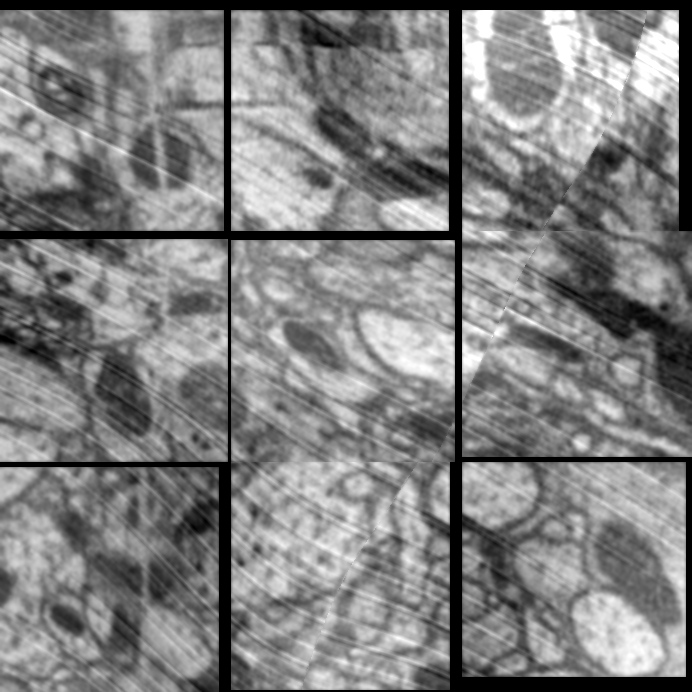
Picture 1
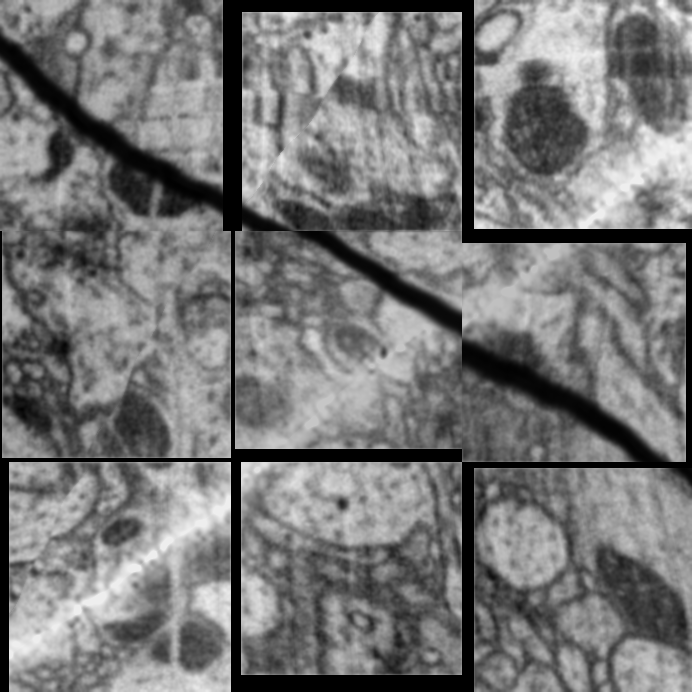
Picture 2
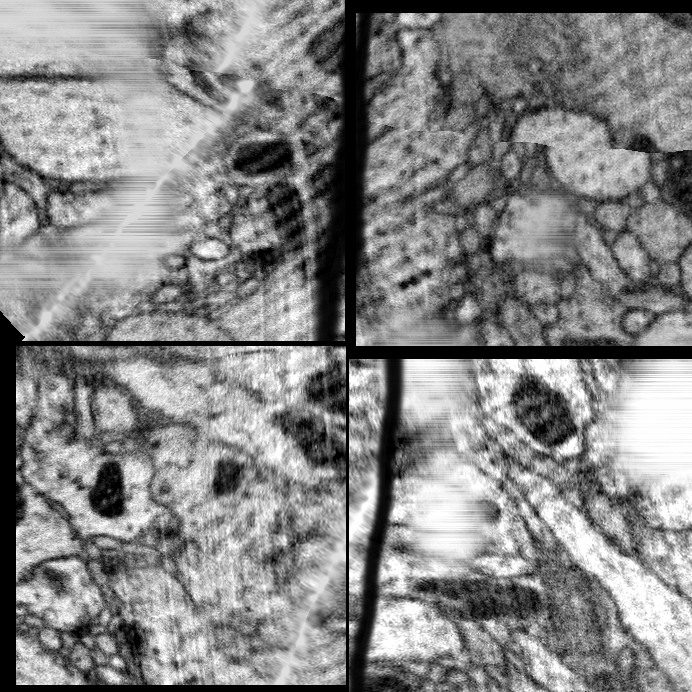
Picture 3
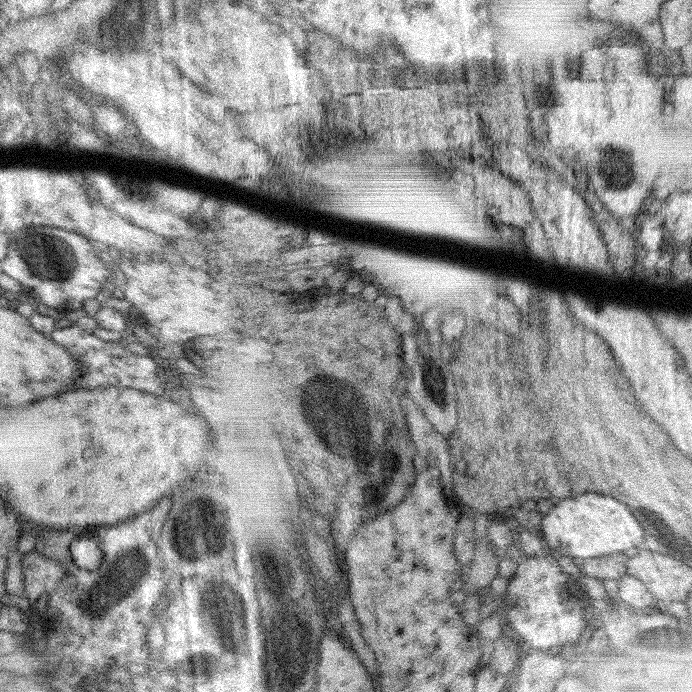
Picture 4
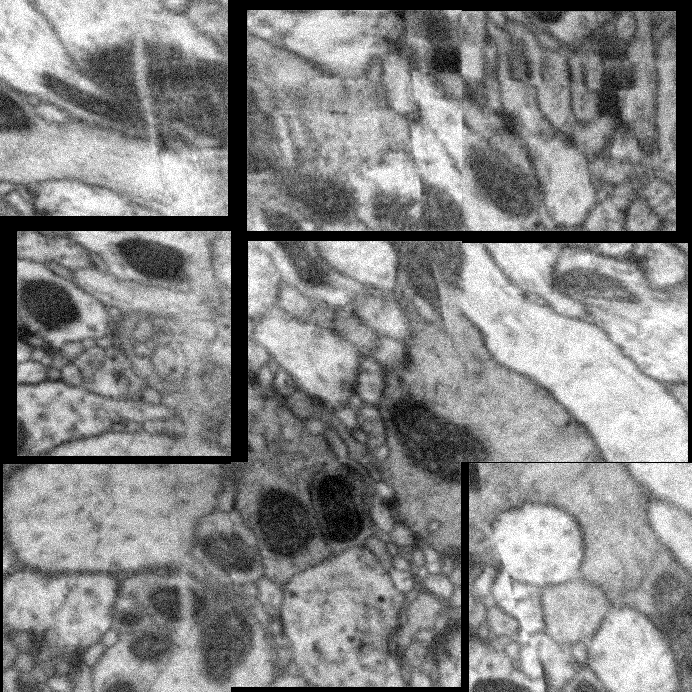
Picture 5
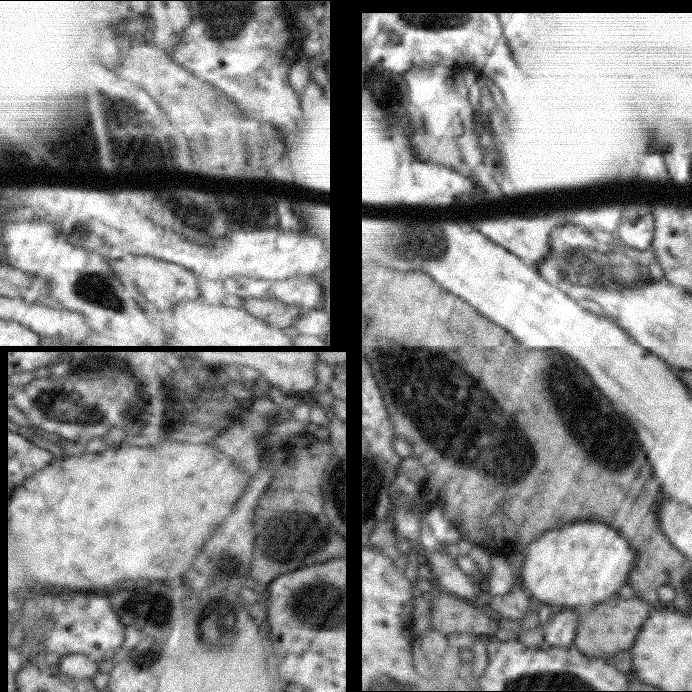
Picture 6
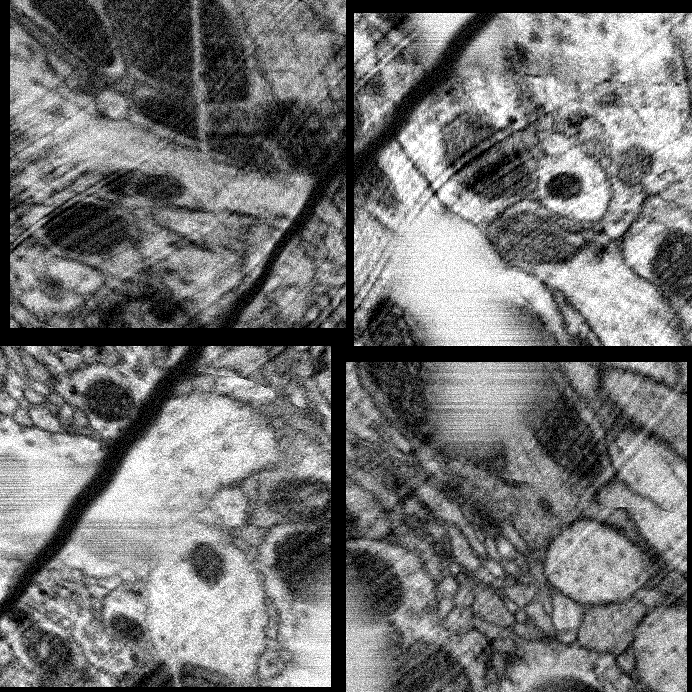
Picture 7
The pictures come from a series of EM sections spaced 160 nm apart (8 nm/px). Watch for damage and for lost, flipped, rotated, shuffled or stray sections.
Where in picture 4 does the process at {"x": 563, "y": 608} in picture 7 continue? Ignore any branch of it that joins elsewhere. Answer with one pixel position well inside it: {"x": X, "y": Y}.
{"x": 635, "y": 593}

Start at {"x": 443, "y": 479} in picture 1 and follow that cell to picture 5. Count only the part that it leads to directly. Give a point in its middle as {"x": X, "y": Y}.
{"x": 535, "y": 545}

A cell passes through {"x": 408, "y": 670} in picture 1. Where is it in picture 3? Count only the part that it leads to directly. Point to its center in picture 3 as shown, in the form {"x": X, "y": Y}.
{"x": 591, "y": 332}

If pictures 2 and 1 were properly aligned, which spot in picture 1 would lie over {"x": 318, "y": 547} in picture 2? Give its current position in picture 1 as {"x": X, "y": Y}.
{"x": 256, "y": 595}

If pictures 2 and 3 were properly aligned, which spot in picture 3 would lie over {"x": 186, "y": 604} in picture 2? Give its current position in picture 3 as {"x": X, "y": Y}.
{"x": 316, "y": 231}

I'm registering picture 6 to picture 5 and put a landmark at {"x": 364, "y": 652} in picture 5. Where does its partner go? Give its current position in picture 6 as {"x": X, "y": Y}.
{"x": 371, "y": 659}

